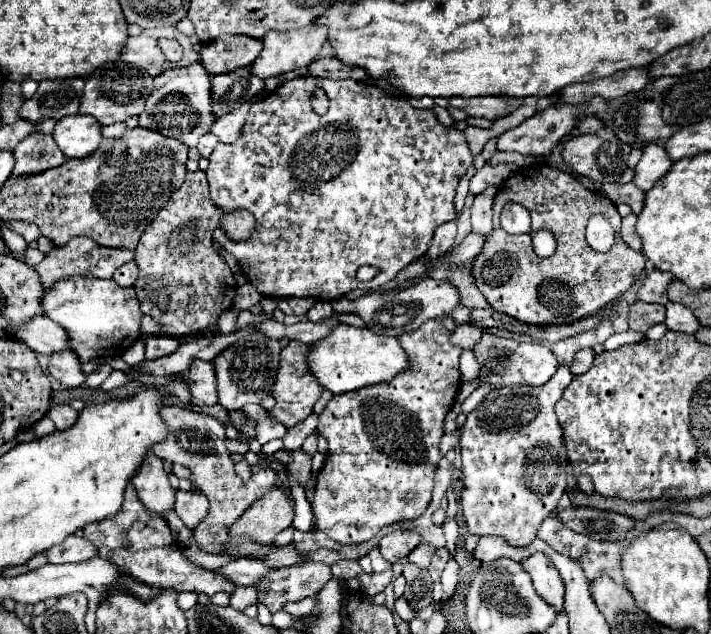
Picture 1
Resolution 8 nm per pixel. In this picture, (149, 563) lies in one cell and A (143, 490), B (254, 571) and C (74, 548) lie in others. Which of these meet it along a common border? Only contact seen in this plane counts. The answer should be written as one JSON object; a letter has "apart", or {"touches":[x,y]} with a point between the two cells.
{"A":{"touches":[143,503]},"B":{"touches":[227,576]},"C":{"touches":[92,545]}}

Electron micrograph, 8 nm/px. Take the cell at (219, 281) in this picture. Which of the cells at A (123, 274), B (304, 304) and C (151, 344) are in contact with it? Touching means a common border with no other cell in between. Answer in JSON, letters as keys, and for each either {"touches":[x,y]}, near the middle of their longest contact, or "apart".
{"A":{"touches":[138,271]},"B":"apart","C":{"touches":[169,335]}}

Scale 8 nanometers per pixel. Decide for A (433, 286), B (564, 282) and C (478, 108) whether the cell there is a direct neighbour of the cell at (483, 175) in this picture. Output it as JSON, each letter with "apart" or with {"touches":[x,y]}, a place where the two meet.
{"A":"apart","B":{"touches":[510,176]},"C":"apart"}

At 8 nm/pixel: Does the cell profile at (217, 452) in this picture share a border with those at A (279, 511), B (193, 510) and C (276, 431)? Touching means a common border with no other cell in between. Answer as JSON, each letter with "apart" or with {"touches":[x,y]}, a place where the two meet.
{"A":{"touches":[247,508]},"B":{"touches":[207,509]},"C":"apart"}

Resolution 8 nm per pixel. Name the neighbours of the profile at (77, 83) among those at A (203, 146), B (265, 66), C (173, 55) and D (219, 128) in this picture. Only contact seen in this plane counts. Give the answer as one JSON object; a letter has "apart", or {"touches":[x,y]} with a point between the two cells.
{"A":"apart","B":"apart","C":"apart","D":"apart"}

